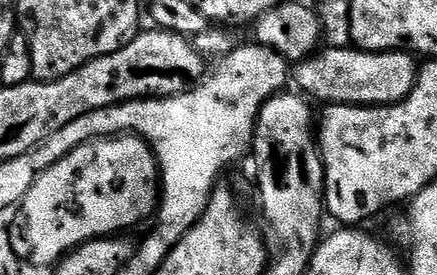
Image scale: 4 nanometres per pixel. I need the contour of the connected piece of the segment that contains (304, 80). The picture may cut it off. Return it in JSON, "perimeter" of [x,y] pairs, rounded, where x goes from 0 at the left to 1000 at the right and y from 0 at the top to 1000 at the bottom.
{"perimeter":[[[796,167],[719,189],[668,251],[666,276],[709,367],[737,364],[744,385],[822,378],[831,393],[863,393],[870,378],[911,378],[924,364],[950,313],[957,258],[957,222],[938,193],[838,189],[833,175]]]}

